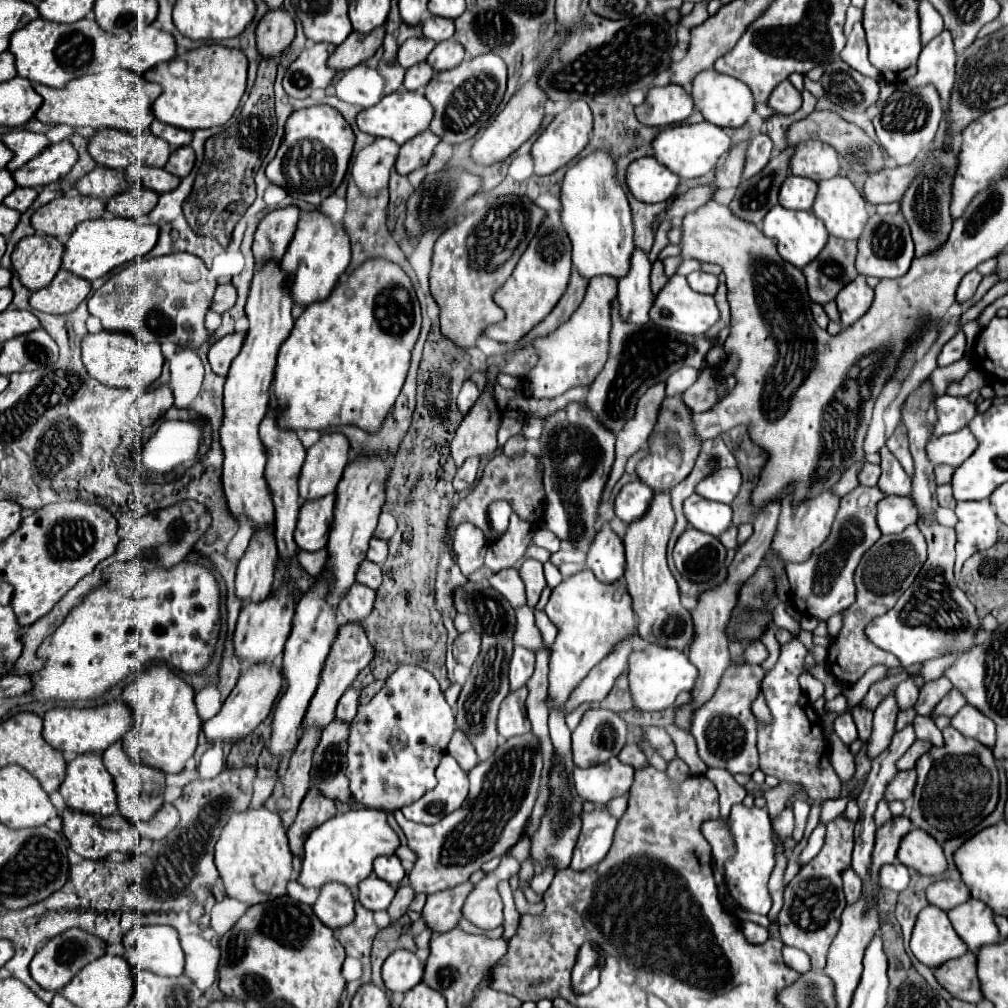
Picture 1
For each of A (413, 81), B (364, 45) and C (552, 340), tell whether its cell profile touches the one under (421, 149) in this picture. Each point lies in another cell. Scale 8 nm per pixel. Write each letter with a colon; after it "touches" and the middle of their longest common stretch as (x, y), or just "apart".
A: apart
B: apart
C: apart

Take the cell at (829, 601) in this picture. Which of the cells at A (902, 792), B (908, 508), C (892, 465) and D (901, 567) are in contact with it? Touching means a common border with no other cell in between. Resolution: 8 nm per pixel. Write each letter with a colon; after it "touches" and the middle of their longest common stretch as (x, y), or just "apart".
A: apart
B: touches (876, 515)
C: touches (881, 490)
D: touches (854, 573)

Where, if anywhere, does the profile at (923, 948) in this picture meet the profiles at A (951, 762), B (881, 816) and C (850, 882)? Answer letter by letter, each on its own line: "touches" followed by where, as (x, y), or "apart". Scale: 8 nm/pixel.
A: apart
B: apart
C: apart

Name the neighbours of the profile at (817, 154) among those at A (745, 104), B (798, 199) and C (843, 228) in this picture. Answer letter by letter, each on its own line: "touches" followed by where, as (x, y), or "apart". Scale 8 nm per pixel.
A: apart
B: touches (804, 176)
C: touches (829, 178)

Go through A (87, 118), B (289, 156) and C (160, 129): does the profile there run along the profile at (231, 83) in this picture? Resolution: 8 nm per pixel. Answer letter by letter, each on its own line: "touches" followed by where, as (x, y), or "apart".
A: touches (160, 93)
B: apart
C: touches (172, 125)

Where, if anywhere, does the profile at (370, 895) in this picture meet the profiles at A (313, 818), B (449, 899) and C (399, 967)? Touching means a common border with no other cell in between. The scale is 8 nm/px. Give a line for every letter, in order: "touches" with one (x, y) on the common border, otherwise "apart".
A: apart
B: apart
C: apart

